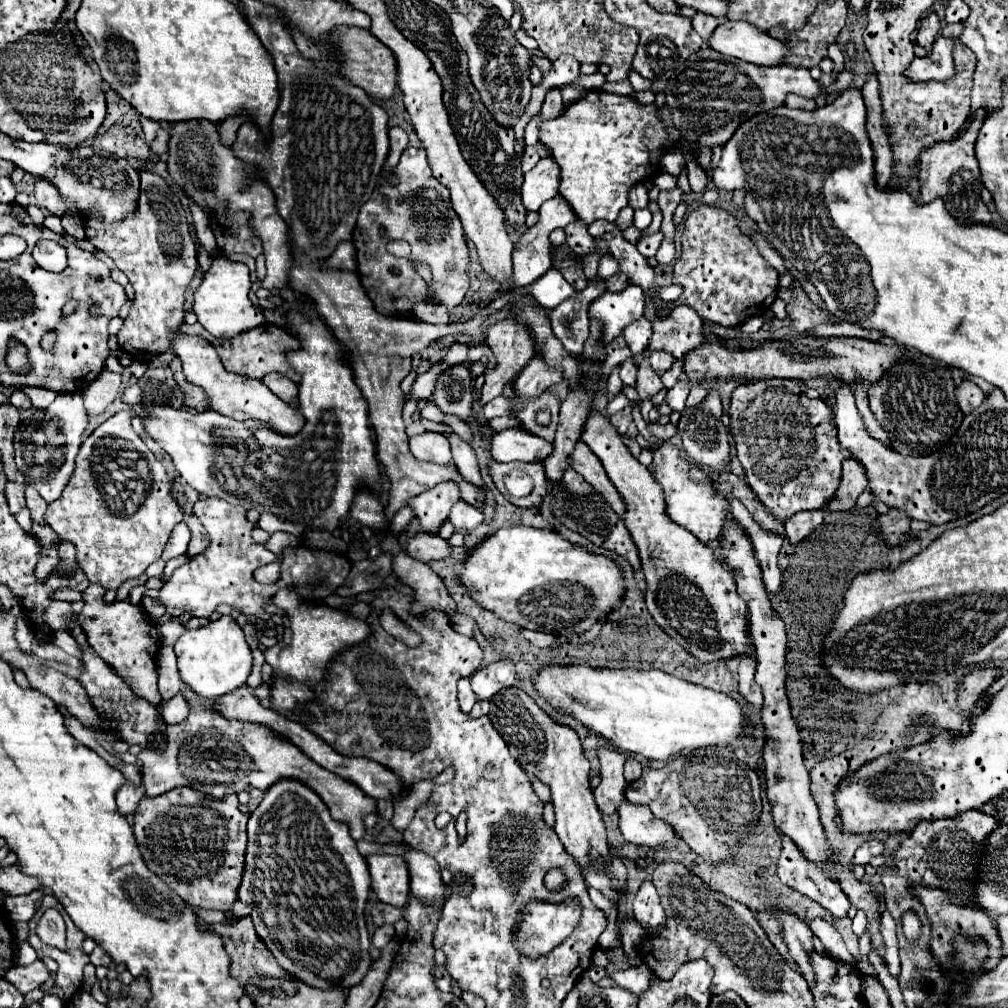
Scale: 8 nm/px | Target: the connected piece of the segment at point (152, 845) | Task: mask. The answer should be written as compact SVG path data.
M180 787L160 797L144 797L136 807L134 835L146 865L192 907L230 911L238 899L248 843L248 815L238 805L236 793L214 801Z

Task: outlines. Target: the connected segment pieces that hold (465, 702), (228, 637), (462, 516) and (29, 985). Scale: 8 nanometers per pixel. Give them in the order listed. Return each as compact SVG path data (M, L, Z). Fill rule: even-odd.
M460 679L458 681L458 705L462 713L468 713L476 703L476 695L470 689L470 679Z
M220 617L218 621L210 621L208 625L186 631L174 645L178 657L178 673L180 679L200 697L212 699L234 691L244 685L252 671L252 651L244 639L242 629L232 621L232 617Z
M456 501L452 511L450 511L450 519L448 521L460 531L472 531L484 521L484 515L480 513L480 509L472 507L472 505L464 503L464 501Z
M36 959L32 965L26 965L26 967L14 965L4 975L6 981L14 983L14 987L18 987L18 991L22 991L22 995L26 995L32 989L38 989L48 977L50 977L50 973L40 959Z

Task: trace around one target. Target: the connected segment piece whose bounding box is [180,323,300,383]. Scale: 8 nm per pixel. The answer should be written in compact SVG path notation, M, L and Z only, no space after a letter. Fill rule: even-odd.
M184 323L184 327L180 327L180 333L200 335L206 341L210 341L216 347L216 353L220 355L226 371L230 371L230 373L240 373L240 375L246 375L246 377L262 379L266 373L278 371L278 373L290 377L294 383L300 383L300 373L296 373L294 367L290 367L290 363L286 361L286 351L296 351L300 347L300 341L294 335L290 335L286 329L282 329L282 327L276 327L276 325L260 325L260 327L254 327L250 331L244 331L244 333L236 335L236 337L232 337L226 343L226 347L224 345L218 345L218 339L212 337L208 331L202 331L200 323L194 323L194 325L186 325Z

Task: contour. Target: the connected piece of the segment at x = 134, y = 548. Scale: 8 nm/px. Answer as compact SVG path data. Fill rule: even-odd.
M120 411L104 421L98 429L94 429L94 433L82 443L76 455L74 475L64 487L62 497L50 503L44 513L44 521L62 539L70 541L76 547L76 559L86 577L106 589L118 589L124 581L140 577L150 563L160 559L174 525L180 523L184 517L180 505L170 495L172 481L166 469L144 445L144 441L134 433L130 425L132 417L134 411Z

